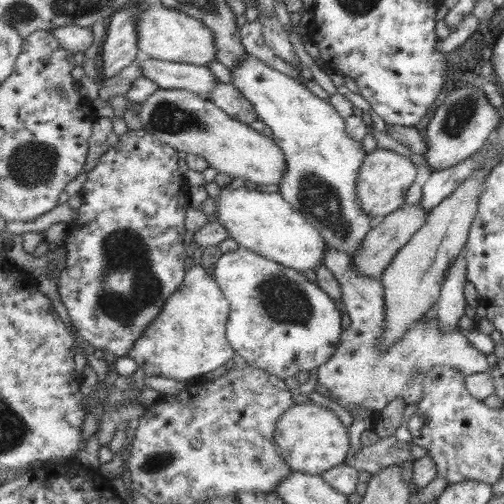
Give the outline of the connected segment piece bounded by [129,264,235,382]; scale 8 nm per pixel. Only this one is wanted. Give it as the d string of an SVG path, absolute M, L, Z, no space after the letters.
M201 264L192 265L185 272L185 283L169 298L164 311L151 323L145 334L133 346L129 357L137 361L148 376L165 376L178 381L187 382L200 376L211 376L211 370L219 370L221 364L235 356L235 349L228 343L227 322L231 310L228 297L224 295L211 274L205 272Z

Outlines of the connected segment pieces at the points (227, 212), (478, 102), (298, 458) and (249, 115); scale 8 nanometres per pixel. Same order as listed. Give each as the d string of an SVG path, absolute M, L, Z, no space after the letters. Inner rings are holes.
M220 186L219 195L213 198L217 221L225 227L227 236L241 248L256 252L267 260L285 265L297 272L313 272L323 264L327 244L316 228L300 212L293 209L278 192L266 193Z
M467 83L463 88L449 92L441 105L435 108L423 132L426 151L421 155L427 163L428 172L449 168L481 150L489 140L493 140L501 115L501 109L489 104L481 88L475 89Z
M312 402L293 404L285 412L281 412L275 422L273 443L287 467L309 475L320 476L325 470L341 464L341 460L345 460L345 454L349 452L347 428L333 411Z
M218 82L217 86L209 92L208 100L216 104L221 111L228 113L230 117L245 124L256 119L253 105L233 85Z

